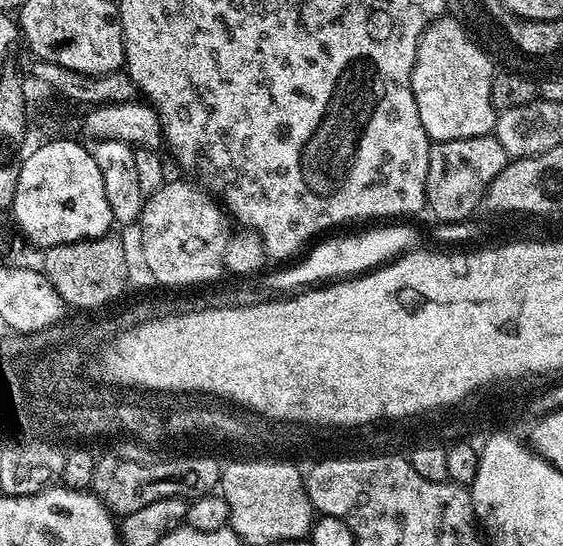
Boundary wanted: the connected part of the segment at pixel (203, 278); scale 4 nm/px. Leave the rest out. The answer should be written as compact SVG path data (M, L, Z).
M168 181L163 187L156 189L156 193L149 195L142 204L142 259L146 262L151 277L155 279L154 283L166 289L190 289L195 285L213 284L217 280L214 278L220 273L223 274L224 251L228 249L228 241L232 234L231 220L227 212L216 202L215 196L197 182L186 182L190 183Z

